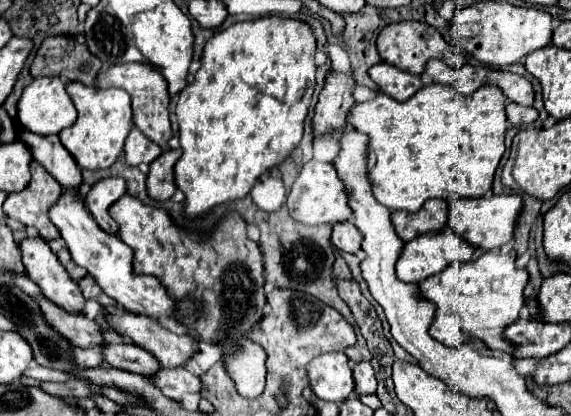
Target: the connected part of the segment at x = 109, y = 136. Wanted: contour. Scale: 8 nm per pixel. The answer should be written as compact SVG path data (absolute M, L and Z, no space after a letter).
M72 83L68 85L68 95L78 109L78 119L72 127L60 133L62 145L68 149L80 169L96 171L112 167L122 155L126 135L132 129L132 107L128 93L122 89L98 89L94 85L88 87Z

